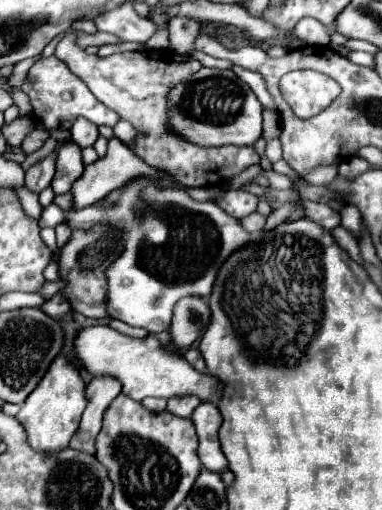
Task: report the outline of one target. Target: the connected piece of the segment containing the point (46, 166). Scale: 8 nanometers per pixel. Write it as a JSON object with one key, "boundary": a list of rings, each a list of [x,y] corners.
{"boundary":[[[53,151],[49,157],[39,161],[37,165],[33,165],[25,173],[25,187],[31,193],[39,195],[43,189],[47,189],[51,185],[51,179],[53,179],[53,173],[55,173],[55,159],[57,159],[57,153]]]}

